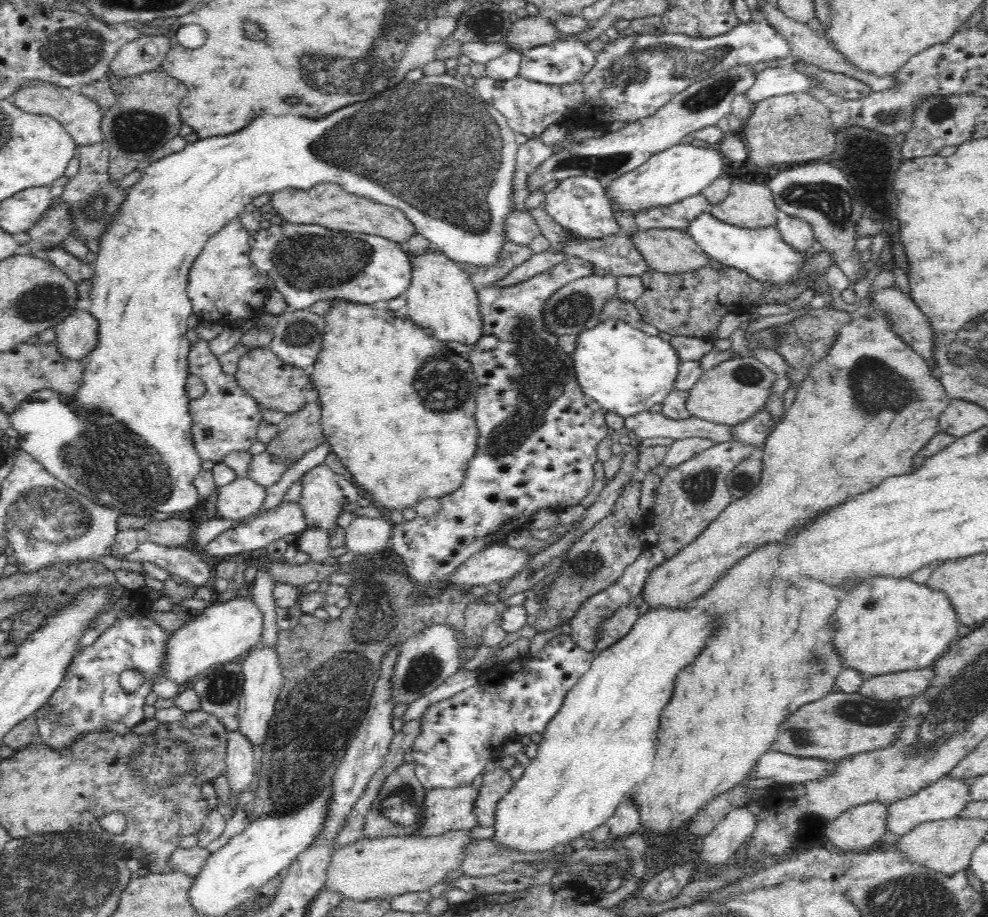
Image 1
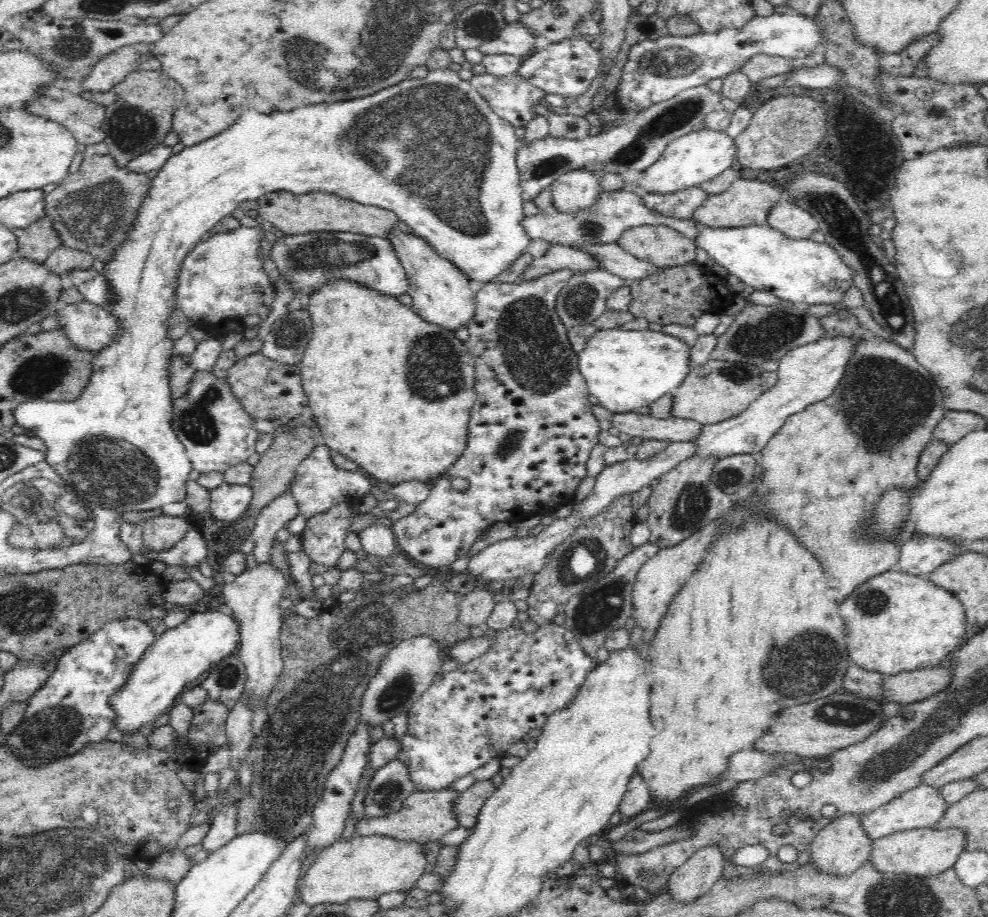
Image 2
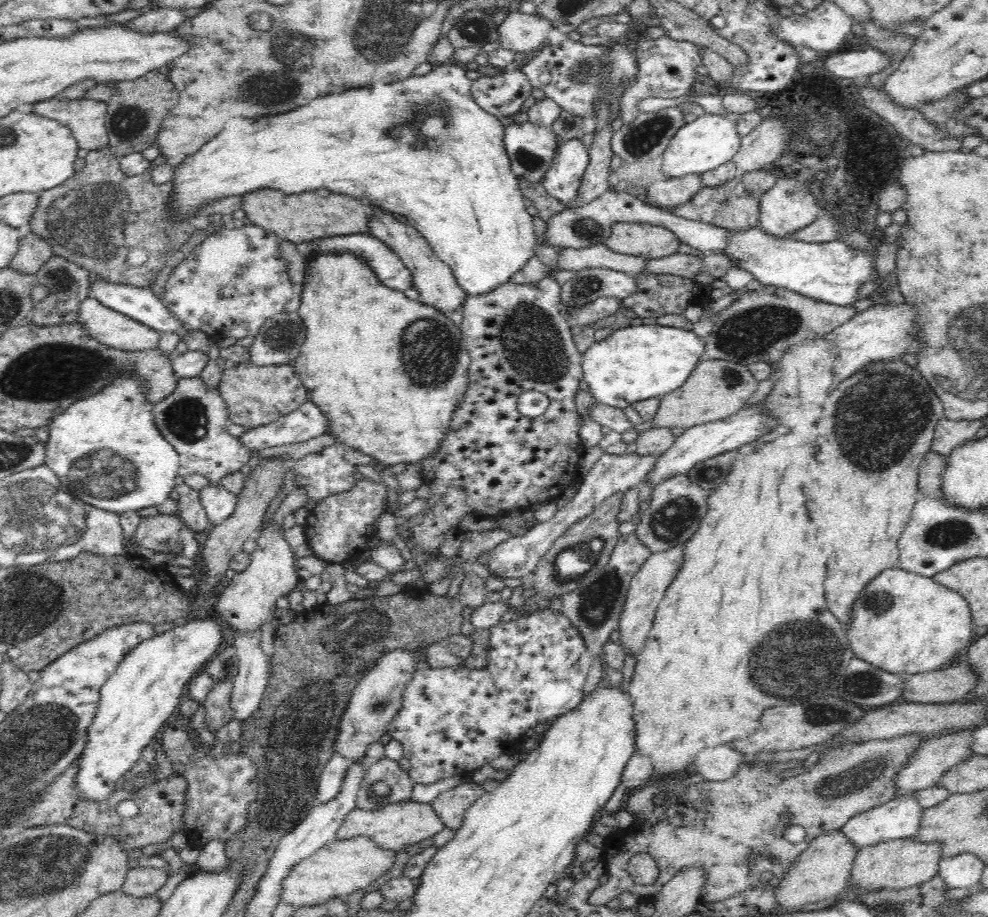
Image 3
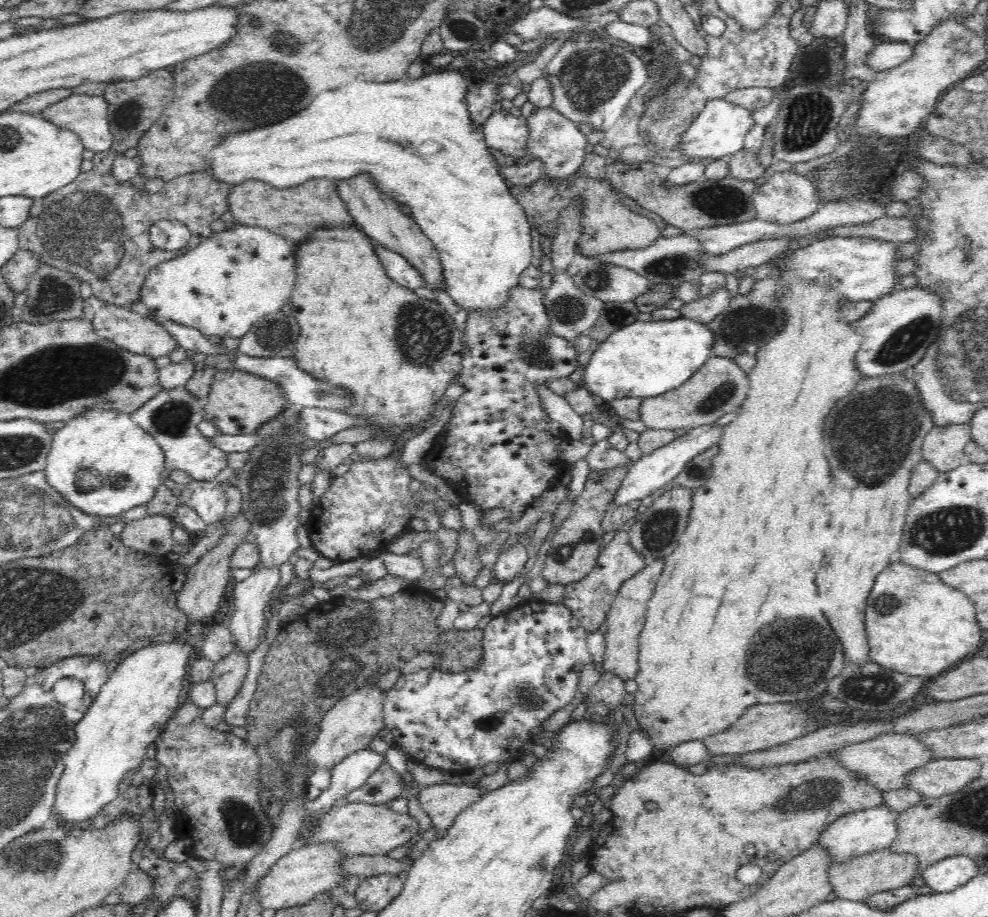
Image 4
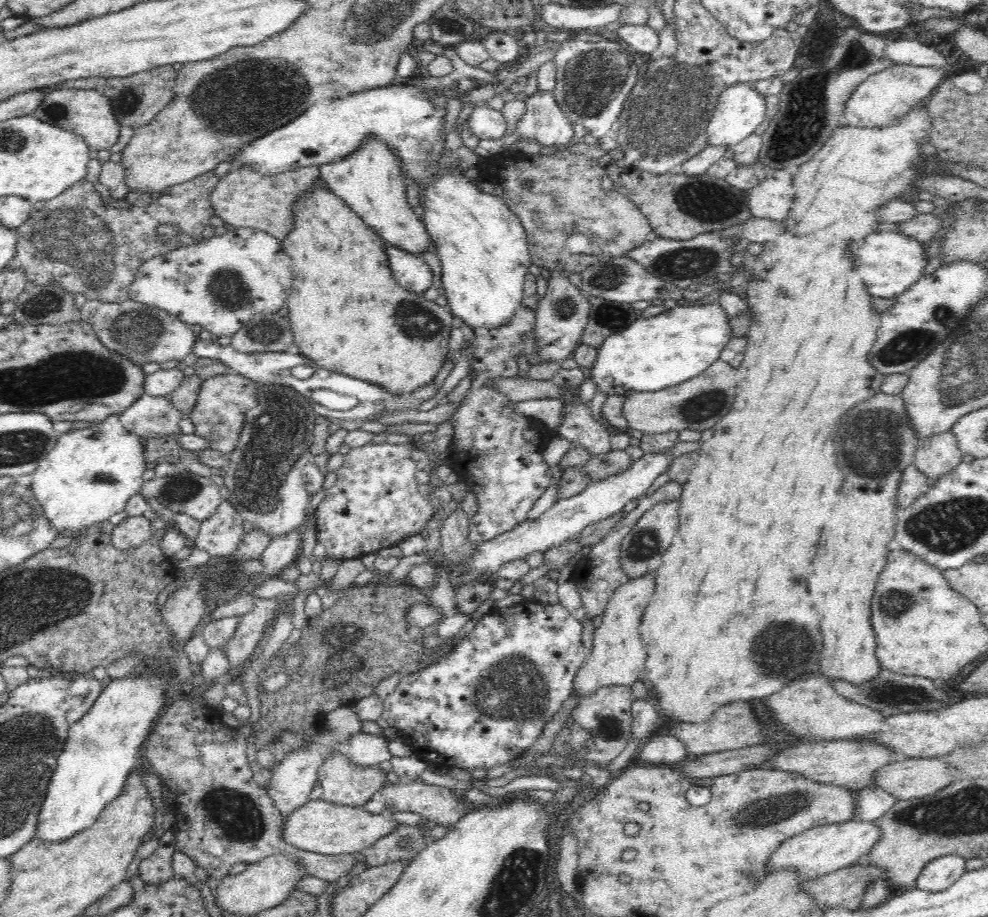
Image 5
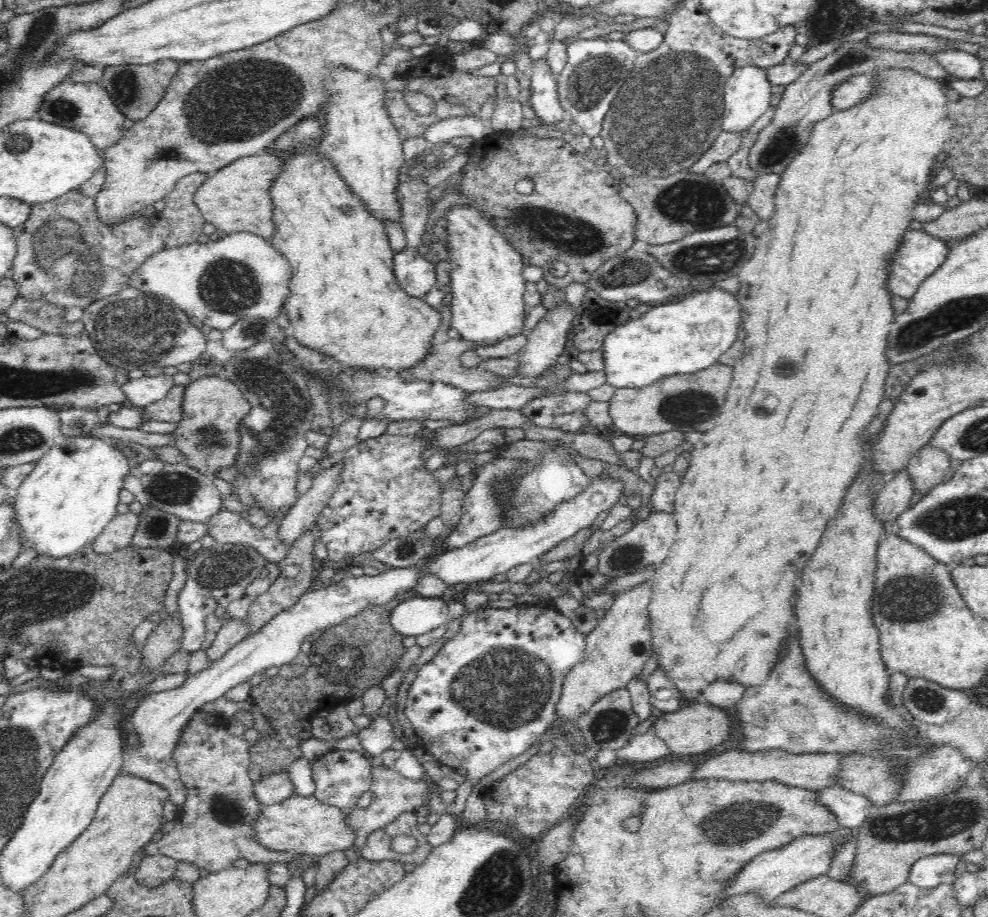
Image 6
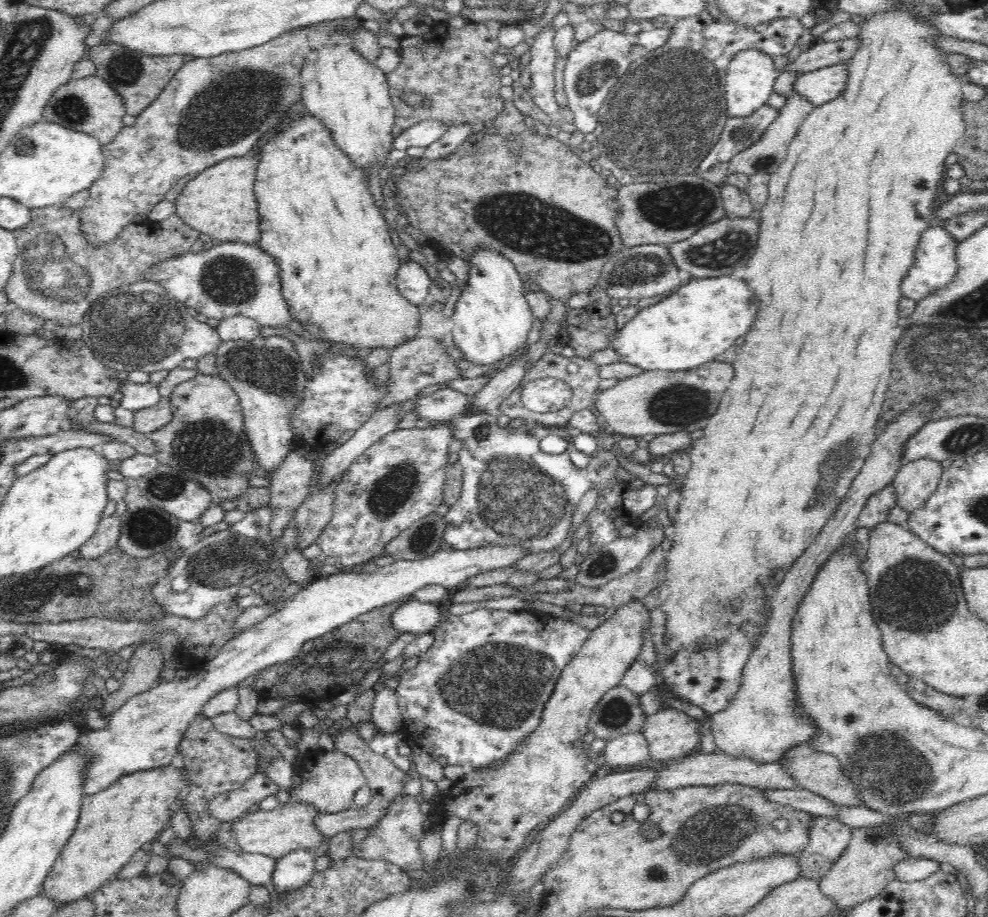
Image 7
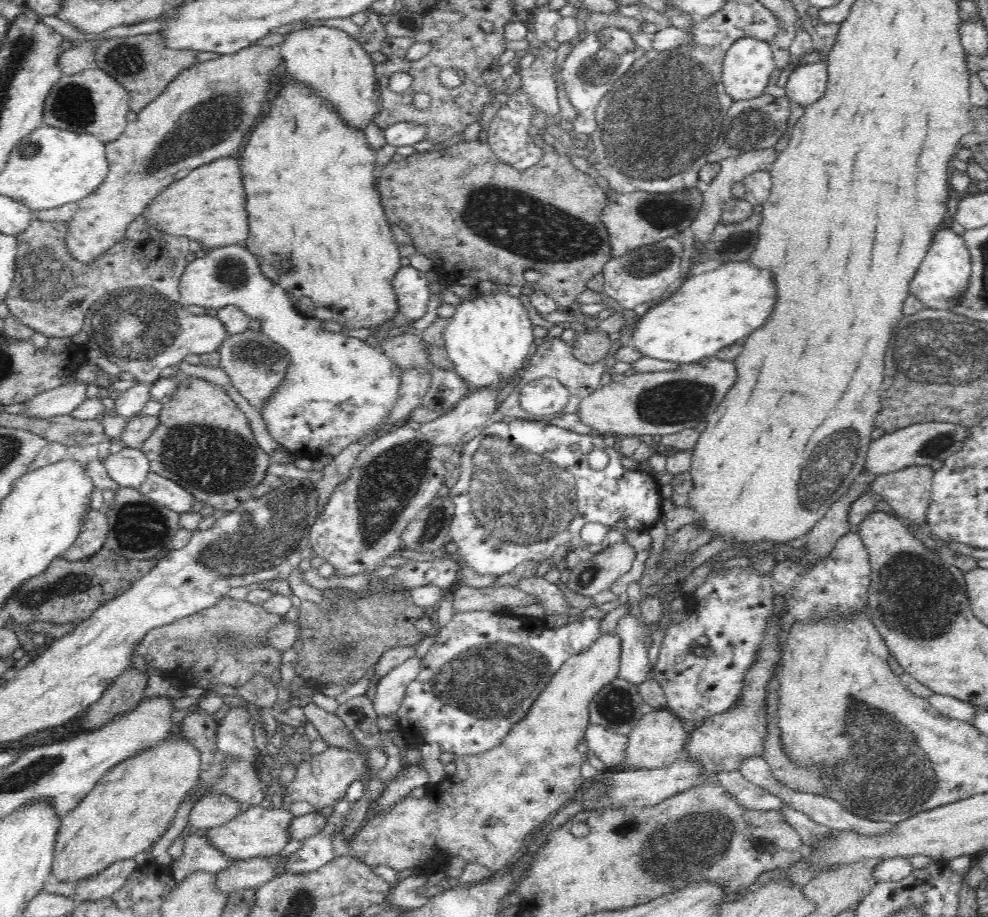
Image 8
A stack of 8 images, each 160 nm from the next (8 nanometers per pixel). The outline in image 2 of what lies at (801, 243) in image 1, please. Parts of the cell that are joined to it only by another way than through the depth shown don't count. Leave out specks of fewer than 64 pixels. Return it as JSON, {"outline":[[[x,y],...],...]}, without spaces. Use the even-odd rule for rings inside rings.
{"outline":[[[782,198],[770,209],[767,224],[795,239],[810,239],[818,229],[817,221],[810,211]]]}

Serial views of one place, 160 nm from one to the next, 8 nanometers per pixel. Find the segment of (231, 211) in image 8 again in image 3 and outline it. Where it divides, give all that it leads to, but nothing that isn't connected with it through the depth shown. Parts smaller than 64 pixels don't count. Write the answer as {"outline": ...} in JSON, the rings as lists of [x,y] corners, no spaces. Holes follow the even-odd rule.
{"outline":[[[258,189],[241,197],[241,209],[249,223],[261,226],[272,231],[279,239],[293,243],[365,233],[369,231],[368,221],[375,213],[366,202],[330,190],[286,194],[278,190]]]}

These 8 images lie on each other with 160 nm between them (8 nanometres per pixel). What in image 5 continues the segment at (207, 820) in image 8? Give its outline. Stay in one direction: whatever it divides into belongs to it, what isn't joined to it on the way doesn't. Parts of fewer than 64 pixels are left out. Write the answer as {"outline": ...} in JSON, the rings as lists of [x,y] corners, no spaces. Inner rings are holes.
{"outline":[[[350,706],[334,709],[327,714],[325,729],[321,729],[308,738],[308,748],[292,750],[284,760],[273,769],[271,779],[266,787],[267,793],[276,808],[285,817],[310,799],[314,785],[317,783],[318,769],[325,758],[344,752],[350,739],[362,730],[362,721]]]}

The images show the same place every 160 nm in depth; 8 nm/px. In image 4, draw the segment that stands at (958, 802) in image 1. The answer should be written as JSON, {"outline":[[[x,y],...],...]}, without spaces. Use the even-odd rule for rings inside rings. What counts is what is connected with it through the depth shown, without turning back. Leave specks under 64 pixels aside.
{"outline":[[[878,805],[871,809],[847,814],[831,822],[820,834],[814,845],[823,846],[834,864],[841,864],[851,859],[871,854],[882,848],[889,848],[897,835],[899,812],[887,806]]]}

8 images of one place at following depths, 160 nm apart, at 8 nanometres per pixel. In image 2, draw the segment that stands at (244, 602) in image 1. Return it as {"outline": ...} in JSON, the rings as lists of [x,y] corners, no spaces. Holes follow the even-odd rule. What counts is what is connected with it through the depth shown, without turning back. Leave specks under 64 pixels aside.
{"outline":[[[215,606],[212,611],[206,611],[203,613],[195,613],[189,612],[188,618],[180,623],[178,626],[174,628],[167,629],[164,633],[162,633],[145,651],[144,656],[140,658],[140,662],[136,664],[136,666],[132,667],[130,676],[127,678],[127,681],[121,686],[119,691],[116,691],[109,698],[109,705],[112,707],[113,712],[115,712],[115,721],[112,730],[107,734],[105,740],[113,740],[114,742],[123,742],[124,741],[124,732],[132,732],[132,734],[136,734],[136,732],[147,732],[151,729],[152,726],[159,723],[164,719],[165,715],[168,711],[174,706],[174,702],[176,702],[176,698],[180,696],[180,693],[190,684],[190,682],[194,682],[196,678],[200,674],[204,674],[204,672],[208,672],[210,666],[216,664],[216,662],[220,662],[224,658],[228,658],[229,655],[233,655],[236,653],[236,646],[238,646],[239,642],[239,622],[231,615],[224,613],[220,607]]]}

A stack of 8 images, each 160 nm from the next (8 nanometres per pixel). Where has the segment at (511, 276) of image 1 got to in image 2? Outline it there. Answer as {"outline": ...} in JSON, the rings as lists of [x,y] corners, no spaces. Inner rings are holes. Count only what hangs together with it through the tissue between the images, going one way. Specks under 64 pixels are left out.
{"outline":[[[563,244],[551,245],[545,255],[537,257],[532,266],[526,270],[524,280],[536,278],[544,274],[562,270],[593,270],[598,267],[598,259],[578,247],[564,246]]]}

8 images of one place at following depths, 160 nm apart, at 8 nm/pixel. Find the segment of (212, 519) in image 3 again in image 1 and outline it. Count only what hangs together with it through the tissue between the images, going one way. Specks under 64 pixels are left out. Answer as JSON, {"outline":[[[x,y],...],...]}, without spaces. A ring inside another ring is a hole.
{"outline":[[[249,476],[236,478],[218,487],[216,509],[221,519],[242,520],[256,514],[266,498],[264,486],[254,482]]]}

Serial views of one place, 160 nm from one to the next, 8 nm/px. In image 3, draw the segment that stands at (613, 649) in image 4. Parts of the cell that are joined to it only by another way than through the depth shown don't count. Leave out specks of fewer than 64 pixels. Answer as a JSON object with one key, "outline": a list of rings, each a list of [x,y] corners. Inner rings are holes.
{"outline":[[[685,543],[672,546],[662,552],[652,553],[631,580],[619,622],[619,642],[625,648],[626,653],[638,656],[640,650],[644,648],[650,628],[653,626],[652,620],[655,617],[658,603],[663,598],[664,591],[675,579],[678,569],[683,566],[684,547]]]}

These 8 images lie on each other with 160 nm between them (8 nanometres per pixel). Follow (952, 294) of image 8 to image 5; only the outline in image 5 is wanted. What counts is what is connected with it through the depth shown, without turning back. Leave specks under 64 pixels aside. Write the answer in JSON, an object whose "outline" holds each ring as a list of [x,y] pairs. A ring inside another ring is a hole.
{"outline":[[[887,228],[862,240],[858,248],[854,248],[854,267],[858,275],[864,279],[868,294],[872,298],[898,298],[909,286],[916,284],[924,276],[924,268],[928,264],[924,253],[926,245],[906,236],[898,230]]]}

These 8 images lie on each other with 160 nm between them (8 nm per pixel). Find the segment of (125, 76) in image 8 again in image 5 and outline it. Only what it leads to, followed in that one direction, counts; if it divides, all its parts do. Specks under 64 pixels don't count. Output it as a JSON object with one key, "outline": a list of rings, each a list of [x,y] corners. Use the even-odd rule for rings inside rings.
{"outline":[[[172,65],[157,66],[127,77],[108,77],[101,91],[110,99],[118,124],[135,129],[147,125],[174,98],[176,79]]]}

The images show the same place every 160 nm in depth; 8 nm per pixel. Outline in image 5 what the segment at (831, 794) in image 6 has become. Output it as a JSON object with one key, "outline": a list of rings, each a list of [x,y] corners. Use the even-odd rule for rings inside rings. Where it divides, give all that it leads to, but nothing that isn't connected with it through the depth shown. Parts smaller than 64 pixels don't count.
{"outline":[[[876,786],[854,789],[853,794],[857,802],[854,815],[856,820],[876,820],[899,800],[893,794]]]}

